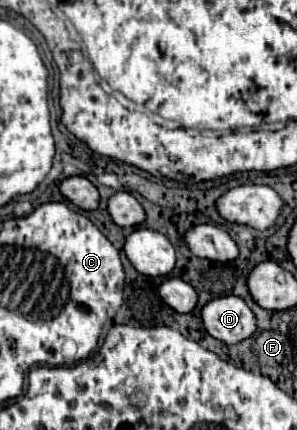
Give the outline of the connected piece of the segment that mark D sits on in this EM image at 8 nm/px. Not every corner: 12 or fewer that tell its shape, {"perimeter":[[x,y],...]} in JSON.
{"perimeter":[[220,296],[202,310],[210,336],[238,344],[256,332],[240,296]]}

